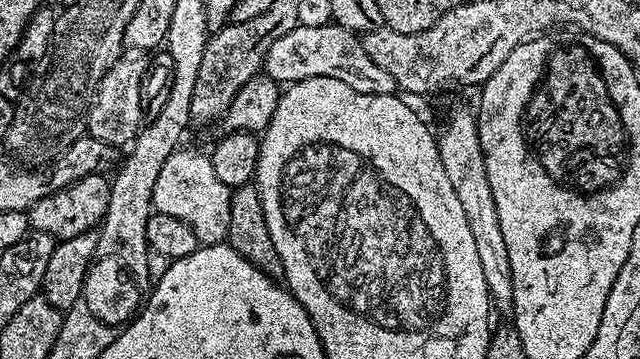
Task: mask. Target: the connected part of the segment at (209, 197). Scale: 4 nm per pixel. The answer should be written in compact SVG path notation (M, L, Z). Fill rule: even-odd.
M187 147L176 148L169 158L165 158L165 166L161 166L161 174L157 174L157 182L153 186L151 207L161 214L181 218L181 222L185 222L185 226L197 234L200 245L222 244L229 230L229 206L233 189L217 178L210 155L203 153L202 156Z

